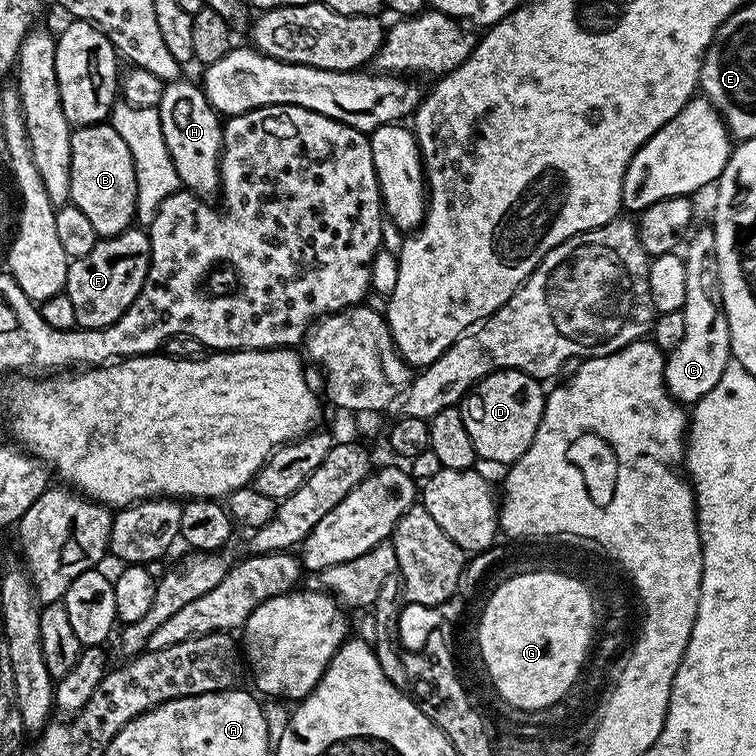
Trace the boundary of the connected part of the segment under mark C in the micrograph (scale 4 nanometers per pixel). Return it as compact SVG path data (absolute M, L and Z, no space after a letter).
M711 226L698 228L687 237L686 247L682 252L686 266L686 302L682 309L686 318L686 334L682 337L678 350L667 353L664 362L664 385L668 387L670 395L684 406L694 405L703 396L710 394L710 390L718 386L718 378L722 378L728 361L733 359L714 230Z

